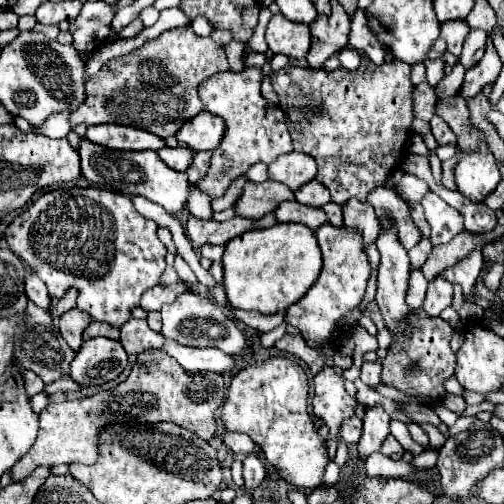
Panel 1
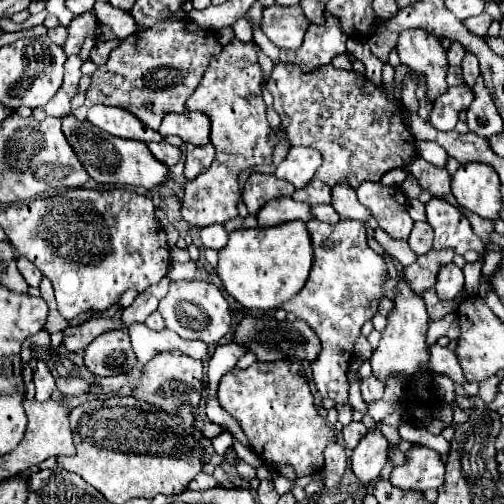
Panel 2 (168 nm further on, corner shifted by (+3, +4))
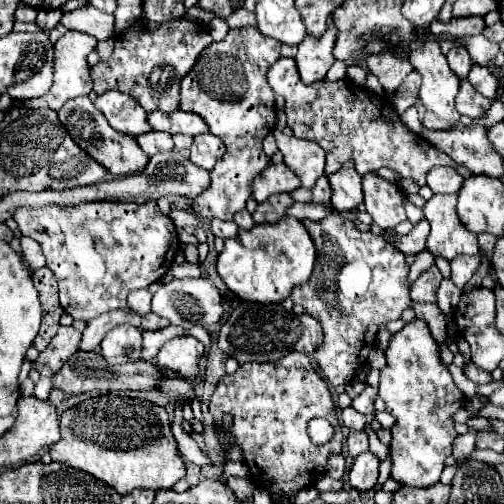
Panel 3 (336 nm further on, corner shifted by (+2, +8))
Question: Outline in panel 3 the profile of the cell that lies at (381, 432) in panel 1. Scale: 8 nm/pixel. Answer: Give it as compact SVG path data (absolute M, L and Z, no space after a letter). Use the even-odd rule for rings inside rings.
M366 450L360 456L354 458L354 464L350 468L350 484L360 490L360 492L368 492L376 486L378 482L378 466L380 466L380 458Z

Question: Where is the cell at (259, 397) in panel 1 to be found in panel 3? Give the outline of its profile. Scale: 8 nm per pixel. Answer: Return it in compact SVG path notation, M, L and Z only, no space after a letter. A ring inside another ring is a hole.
M288 354L288 356L284 356L280 362L268 362L268 364L242 364L234 374L226 374L226 376L222 376L220 378L220 382L218 382L218 386L216 386L216 390L214 390L214 394L212 394L212 398L210 398L210 414L214 416L214 424L222 424L222 418L224 418L224 414L230 414L232 416L232 420L234 420L234 424L232 424L232 436L234 436L234 444L236 446L240 446L242 448L242 452L244 452L244 464L250 468L250 480L252 480L252 484L256 486L256 488L264 488L264 490L268 490L268 492L272 492L272 496L276 494L276 496L282 496L282 498L292 498L300 488L306 488L306 486L312 486L318 478L322 478L324 476L324 466L326 466L326 460L328 460L328 454L330 452L340 452L340 448L342 448L342 430L340 430L340 424L338 424L338 418L336 418L336 410L334 410L334 400L332 400L332 394L330 394L330 390L328 390L328 384L314 372L314 368L312 368L312 364L310 364L310 358L306 356L306 354ZM312 418L326 418L332 426L334 426L334 438L326 444L326 446L318 446L318 444L312 444L312 440L308 438L308 432L306 432L306 428L308 428L308 422L312 420Z

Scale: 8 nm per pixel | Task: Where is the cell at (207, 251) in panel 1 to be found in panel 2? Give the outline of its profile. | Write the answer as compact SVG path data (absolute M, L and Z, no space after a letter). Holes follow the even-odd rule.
M213 224L201 230L201 240L205 248L213 248L213 250L221 250L227 244L227 232L221 224Z

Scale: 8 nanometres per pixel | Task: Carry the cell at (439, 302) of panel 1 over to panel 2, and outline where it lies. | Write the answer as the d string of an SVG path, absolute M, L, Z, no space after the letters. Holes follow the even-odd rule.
M447 264L441 268L437 276L437 294L441 300L453 300L461 294L463 290L463 270L455 264Z

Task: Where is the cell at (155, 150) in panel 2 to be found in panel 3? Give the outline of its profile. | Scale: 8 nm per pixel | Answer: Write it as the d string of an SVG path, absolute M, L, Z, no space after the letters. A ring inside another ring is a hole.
M148 132L142 136L136 136L136 142L148 156L154 156L156 152L174 150L174 142L168 132Z

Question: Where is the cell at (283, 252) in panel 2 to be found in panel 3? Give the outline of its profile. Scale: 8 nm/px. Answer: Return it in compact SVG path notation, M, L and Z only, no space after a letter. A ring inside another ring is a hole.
M284 216L276 224L256 224L252 230L238 230L238 236L224 242L224 250L218 256L218 274L226 282L226 286L246 302L260 302L260 304L276 304L282 302L292 294L292 288L304 284L314 268L316 248L304 224L296 218Z

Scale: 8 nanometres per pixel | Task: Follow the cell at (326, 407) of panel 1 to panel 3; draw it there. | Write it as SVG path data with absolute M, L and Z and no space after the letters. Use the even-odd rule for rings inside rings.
M330 214L324 220L302 220L306 230L310 232L314 246L316 246L316 264L314 272L308 282L304 282L300 288L292 292L292 302L300 304L310 316L320 320L324 328L324 342L314 352L314 360L318 362L318 368L322 370L324 378L332 386L350 384L358 366L366 362L378 328L388 320L398 320L402 310L410 308L410 286L406 282L408 278L408 264L404 260L404 254L386 242L382 236L376 236L372 232L360 232L354 222L342 218L340 214Z

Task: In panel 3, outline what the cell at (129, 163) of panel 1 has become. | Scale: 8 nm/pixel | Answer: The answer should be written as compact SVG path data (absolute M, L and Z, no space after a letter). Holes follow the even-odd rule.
M80 96L76 100L68 100L60 112L58 118L62 122L62 126L66 128L66 132L72 136L72 140L84 150L88 152L98 164L102 164L112 176L132 176L138 174L146 168L146 164L150 162L150 158L140 150L140 146L136 144L136 138L128 136L128 134L120 134L116 132L104 118L104 114L100 114L100 110L96 110L96 106L92 104L92 100L88 96Z

